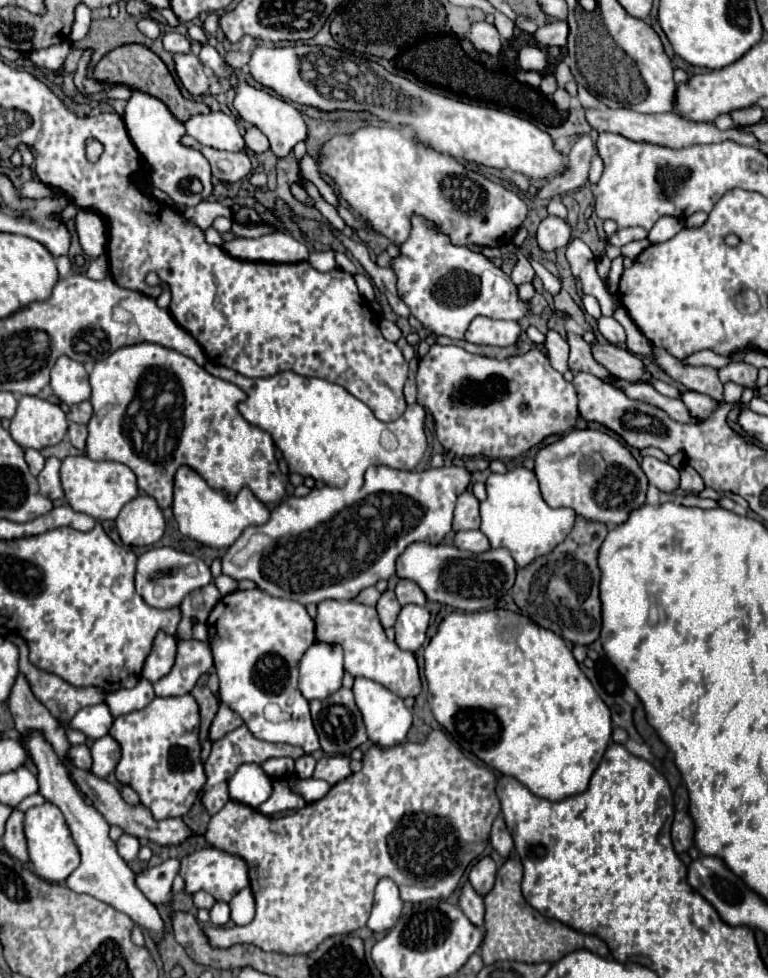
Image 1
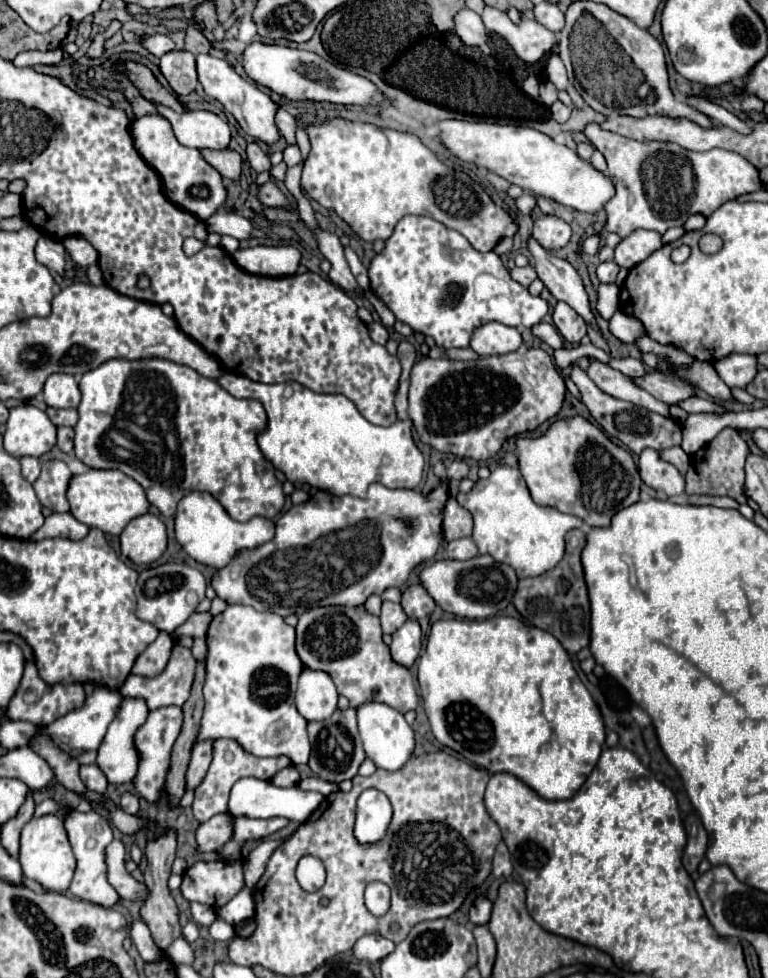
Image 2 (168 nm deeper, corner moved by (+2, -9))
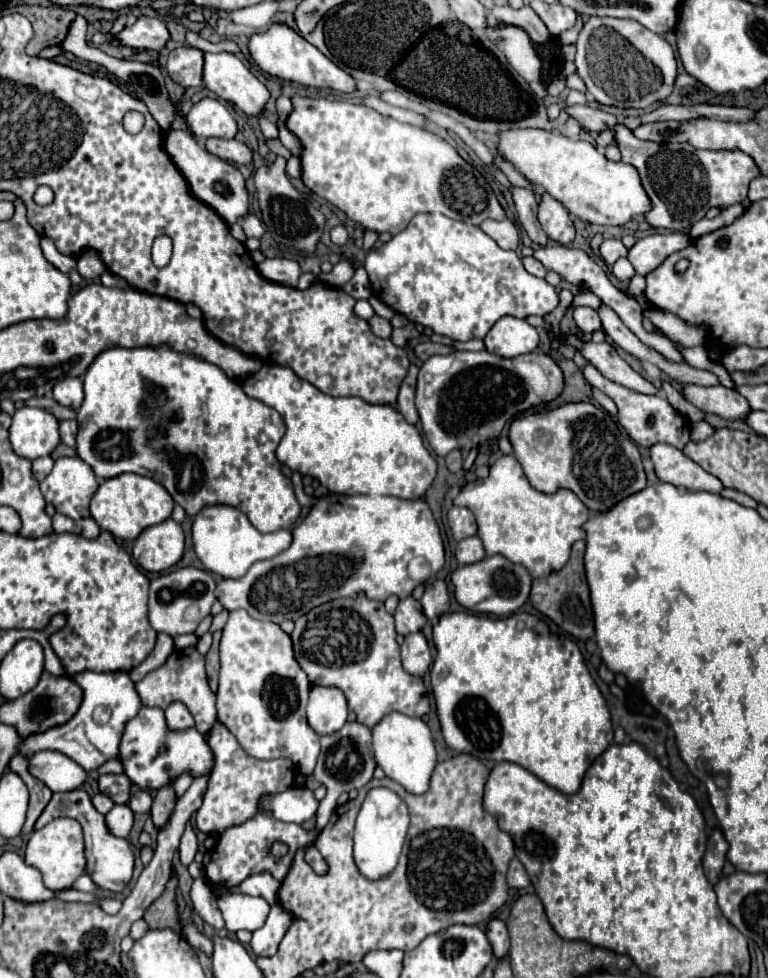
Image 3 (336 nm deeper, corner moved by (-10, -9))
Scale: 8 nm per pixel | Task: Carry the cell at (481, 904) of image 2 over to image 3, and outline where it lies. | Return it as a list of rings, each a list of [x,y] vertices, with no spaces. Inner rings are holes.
[[[501,919],[489,921],[487,937],[491,941],[491,947],[493,947],[493,953],[497,959],[503,959],[509,955],[509,935],[507,935],[507,927]]]

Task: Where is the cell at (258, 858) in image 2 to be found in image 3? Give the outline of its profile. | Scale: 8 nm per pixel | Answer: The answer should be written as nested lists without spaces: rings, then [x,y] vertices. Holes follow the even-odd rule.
[[[351,721],[339,733],[321,737],[321,755],[319,755],[319,761],[313,771],[313,777],[327,789],[327,795],[325,795],[323,803],[319,803],[319,811],[317,811],[317,829],[319,831],[327,825],[331,813],[335,811],[337,797],[345,791],[361,789],[365,783],[369,783],[373,779],[375,767],[377,767],[377,763],[373,759],[373,749],[371,749],[371,731],[365,725]]]

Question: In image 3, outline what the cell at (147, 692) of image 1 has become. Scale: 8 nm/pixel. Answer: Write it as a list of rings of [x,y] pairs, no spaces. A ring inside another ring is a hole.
[[[141,707],[141,711],[125,725],[119,759],[125,767],[125,775],[141,789],[163,789],[165,785],[175,783],[181,773],[191,773],[191,777],[209,775],[215,765],[215,757],[205,735],[195,727],[183,731],[169,729],[163,709],[159,707]]]

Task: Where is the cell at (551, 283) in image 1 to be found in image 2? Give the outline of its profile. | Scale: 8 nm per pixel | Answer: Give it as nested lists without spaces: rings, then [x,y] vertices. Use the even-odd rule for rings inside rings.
[[[557,301],[555,309],[553,309],[553,323],[569,345],[579,345],[579,341],[587,333],[587,325],[585,325],[583,317],[579,317],[579,313],[575,313],[575,309],[571,309],[563,301]]]

